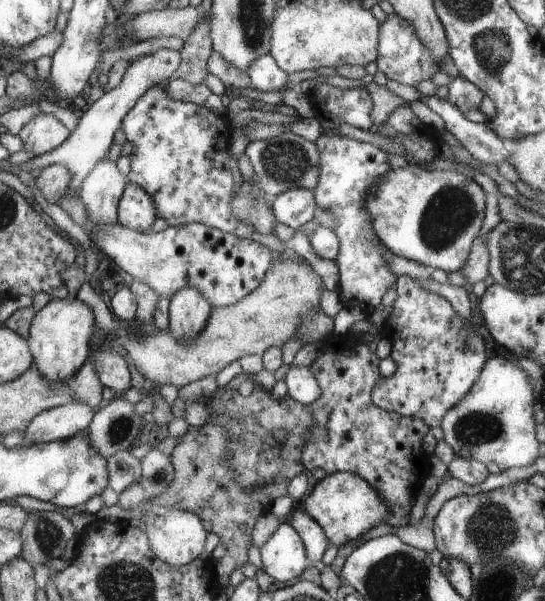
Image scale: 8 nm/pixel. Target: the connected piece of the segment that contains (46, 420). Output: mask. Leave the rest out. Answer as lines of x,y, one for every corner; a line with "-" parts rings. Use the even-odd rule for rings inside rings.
81,402
67,403
46,410
33,417
25,428
21,445
17,447
29,448
31,445
74,437
89,427
95,415
96,412
91,406

